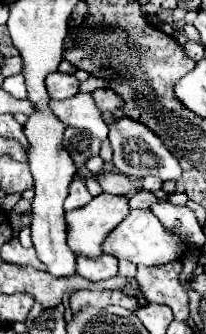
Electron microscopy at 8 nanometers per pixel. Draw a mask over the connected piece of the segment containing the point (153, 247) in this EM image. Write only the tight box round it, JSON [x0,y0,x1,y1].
[103,210,185,266]

